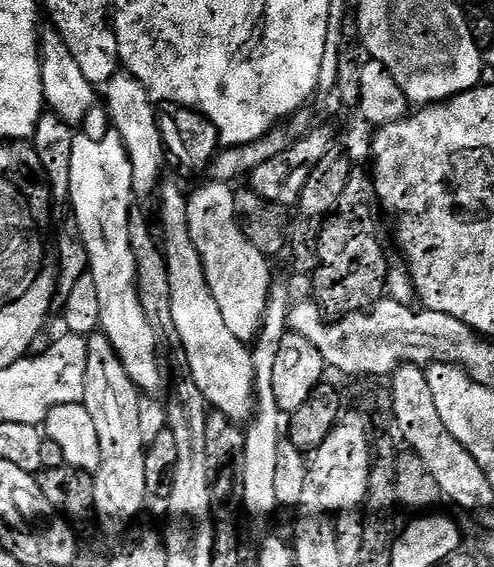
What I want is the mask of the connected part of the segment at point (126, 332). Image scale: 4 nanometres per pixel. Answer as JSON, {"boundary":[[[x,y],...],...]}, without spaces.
{"boundary":[[[114,129],[108,130],[108,135],[100,139],[76,134],[69,177],[69,203],[75,206],[73,218],[89,253],[89,274],[93,281],[97,281],[97,294],[101,300],[99,326],[102,334],[109,337],[117,357],[121,357],[125,373],[129,373],[140,392],[158,396],[163,387],[163,375],[165,379],[161,344],[153,325],[149,325],[149,317],[145,317],[145,309],[141,309],[137,261],[129,233],[131,202],[136,199],[133,165],[122,136]]]}

